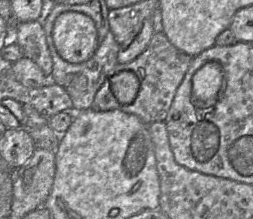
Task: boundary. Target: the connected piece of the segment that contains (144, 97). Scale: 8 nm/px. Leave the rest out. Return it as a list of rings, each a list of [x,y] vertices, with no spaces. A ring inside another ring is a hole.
[[[154,32],[147,48],[139,56],[128,63],[117,63],[108,72],[107,78],[95,95],[91,109],[97,112],[119,109],[125,113],[136,115],[147,125],[165,121],[176,91],[192,62],[192,58],[192,56],[177,49],[163,32]],[[123,70],[134,72],[140,81],[136,99],[127,105],[122,105],[118,102],[112,93],[110,85],[110,78]]]

